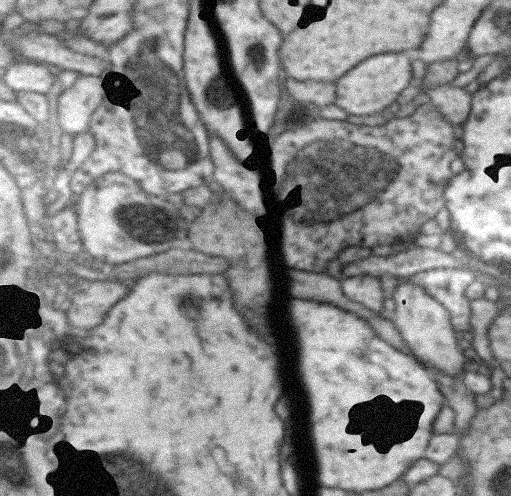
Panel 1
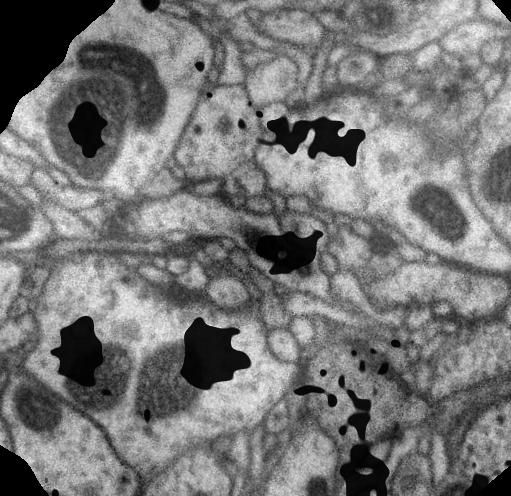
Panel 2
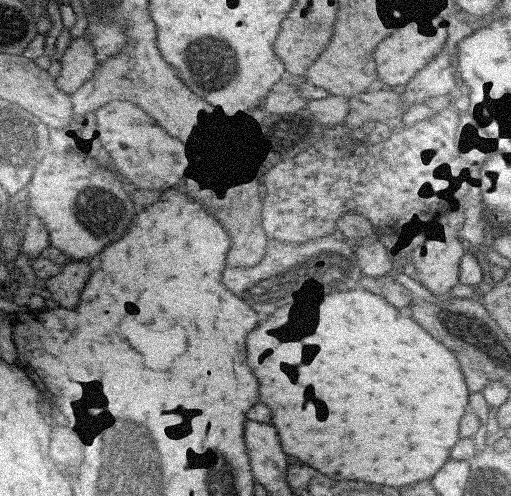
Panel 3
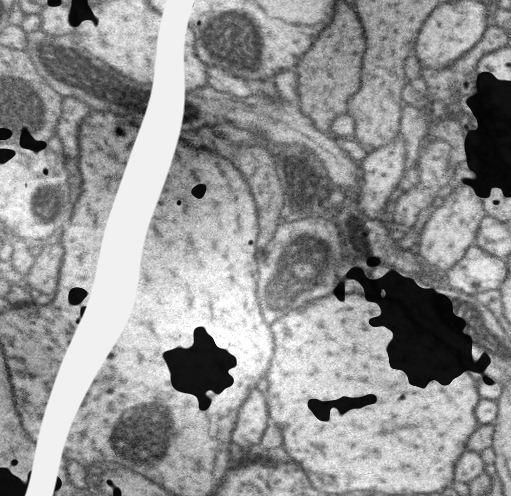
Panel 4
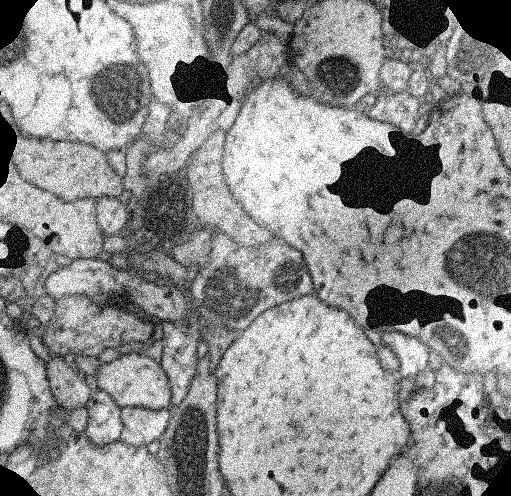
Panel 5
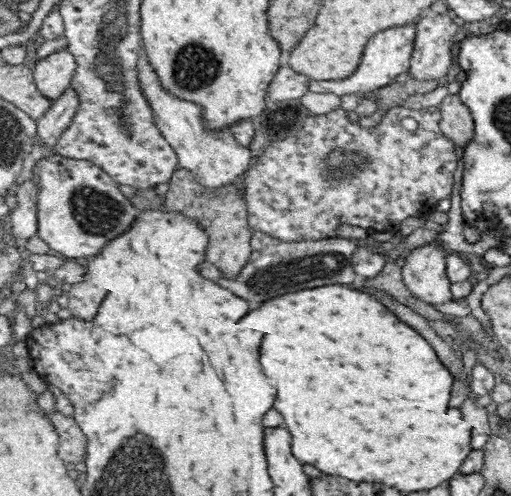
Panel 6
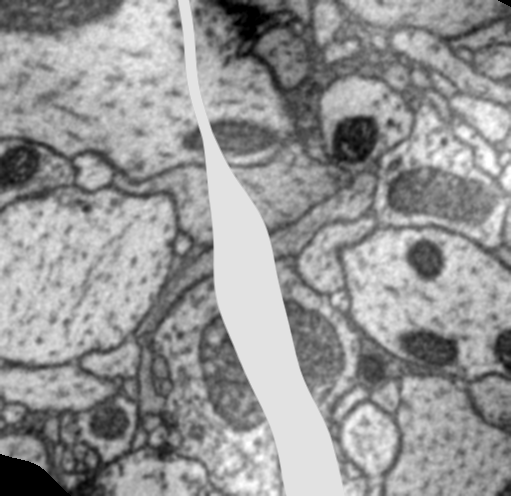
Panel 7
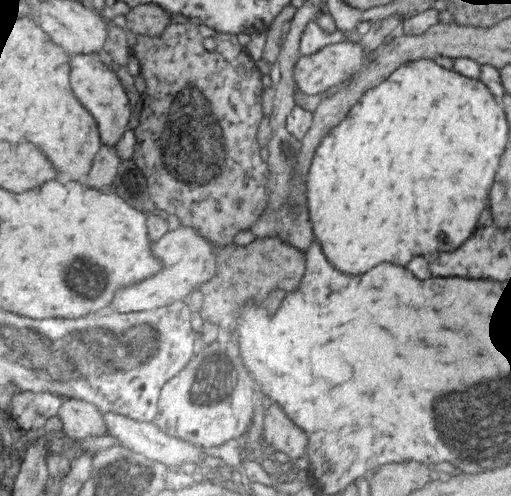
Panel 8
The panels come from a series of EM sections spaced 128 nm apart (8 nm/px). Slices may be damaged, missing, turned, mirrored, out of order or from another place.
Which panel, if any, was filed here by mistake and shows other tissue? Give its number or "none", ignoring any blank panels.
2

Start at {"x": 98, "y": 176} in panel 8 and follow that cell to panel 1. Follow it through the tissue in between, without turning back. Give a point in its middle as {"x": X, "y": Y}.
{"x": 322, "y": 93}

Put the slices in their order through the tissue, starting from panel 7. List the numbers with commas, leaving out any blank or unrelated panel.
7, 1, 8, 6, 3, 5, 4

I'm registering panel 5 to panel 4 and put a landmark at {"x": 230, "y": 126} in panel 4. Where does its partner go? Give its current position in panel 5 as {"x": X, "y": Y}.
{"x": 182, "y": 133}

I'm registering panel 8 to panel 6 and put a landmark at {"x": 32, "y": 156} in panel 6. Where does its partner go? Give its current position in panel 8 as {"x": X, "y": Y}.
{"x": 145, "y": 446}

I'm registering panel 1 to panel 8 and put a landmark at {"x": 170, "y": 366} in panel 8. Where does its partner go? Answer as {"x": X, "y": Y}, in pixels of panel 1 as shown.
{"x": 145, "y": 173}

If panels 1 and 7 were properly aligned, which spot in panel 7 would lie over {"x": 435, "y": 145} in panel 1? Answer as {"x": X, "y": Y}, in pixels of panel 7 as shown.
{"x": 241, "y": 477}

